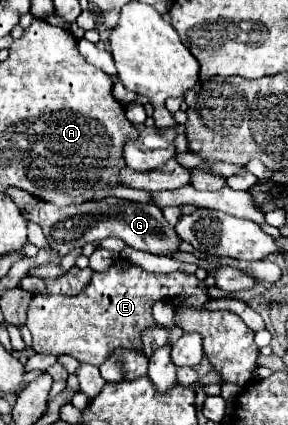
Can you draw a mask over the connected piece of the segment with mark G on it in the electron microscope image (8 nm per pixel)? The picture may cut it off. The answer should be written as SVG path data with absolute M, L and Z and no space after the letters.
M107 197L101 201L91 201L83 205L67 205L67 207L57 207L53 203L37 203L33 207L23 207L21 213L41 225L49 245L63 257L69 251L83 247L87 243L95 243L107 237L117 237L123 239L129 247L155 253L155 255L169 255L179 249L179 235L175 229L165 221L163 213L159 207L151 203L135 203L127 199L117 199L117 197Z

